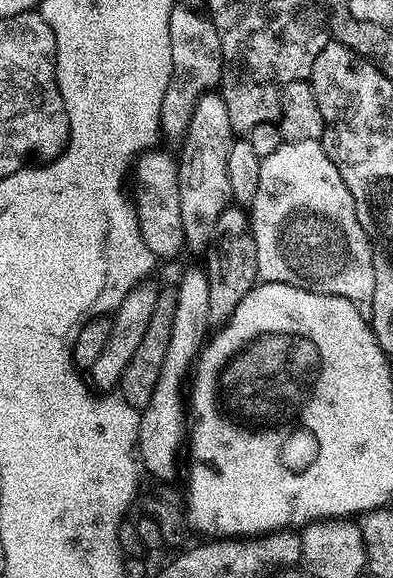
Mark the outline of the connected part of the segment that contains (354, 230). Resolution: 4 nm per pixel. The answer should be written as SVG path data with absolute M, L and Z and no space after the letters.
M297 141L296 143L282 142L280 147L262 158L261 181L257 181L257 197L249 205L251 217L251 232L253 241L257 245L257 273L260 280L265 283L280 283L281 285L293 285L297 289L305 289L313 293L322 295L332 295L333 297L345 297L360 309L370 308L373 301L373 253L371 252L371 238L365 233L361 221L357 221L357 209L337 165L329 161L325 153L322 142L319 141Z

